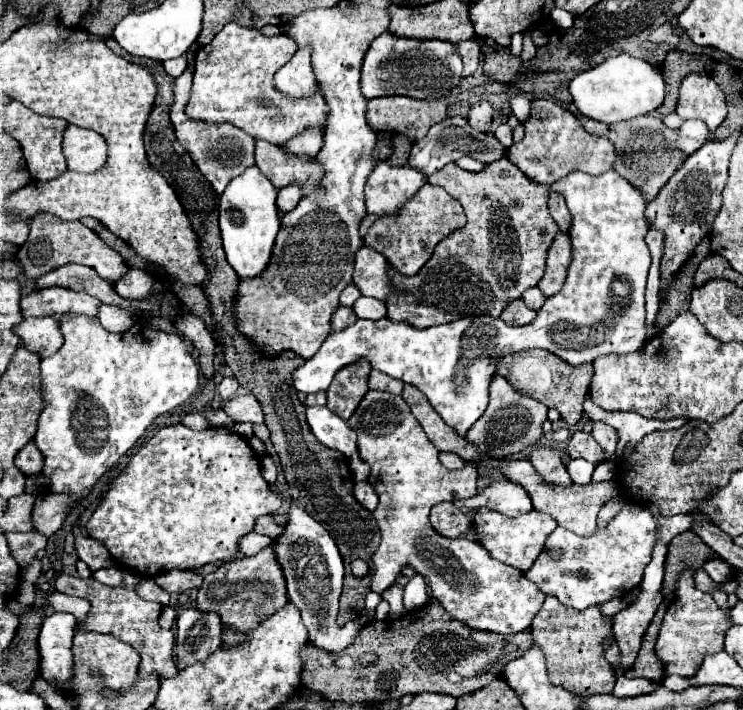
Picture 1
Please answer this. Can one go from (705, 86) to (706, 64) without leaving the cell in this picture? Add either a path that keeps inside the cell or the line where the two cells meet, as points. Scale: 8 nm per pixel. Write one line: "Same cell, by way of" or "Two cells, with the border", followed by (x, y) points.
Two cells, with the border (675, 113), (675, 109), (677, 108), (679, 98), (680, 84), (682, 83), (682, 80), (692, 72), (699, 71), (701, 73), (710, 74)

